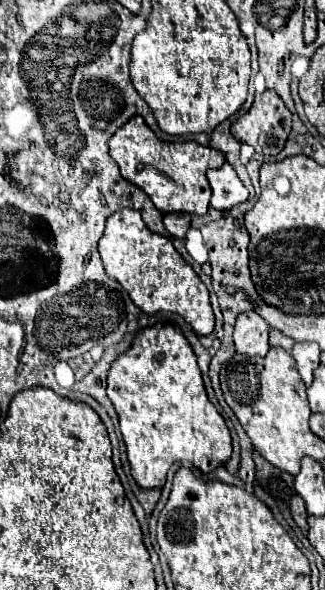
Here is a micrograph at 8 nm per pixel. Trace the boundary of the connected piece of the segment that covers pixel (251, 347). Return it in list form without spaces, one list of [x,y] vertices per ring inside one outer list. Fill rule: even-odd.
[[[246,311],[238,315],[234,325],[236,351],[244,355],[266,355],[268,345],[268,323],[256,313]]]

